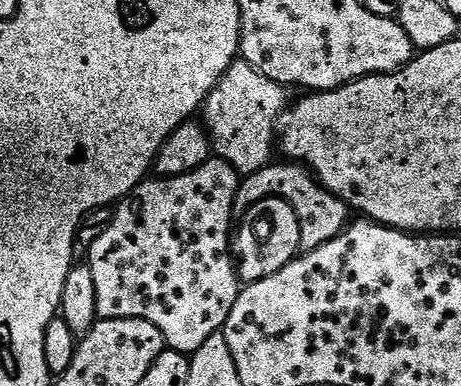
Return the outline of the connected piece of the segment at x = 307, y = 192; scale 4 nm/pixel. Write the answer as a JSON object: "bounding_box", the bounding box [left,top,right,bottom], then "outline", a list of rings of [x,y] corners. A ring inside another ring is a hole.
{"bounding_box":[236,161,350,253],"outline":[[[273,161],[252,175],[243,176],[236,194],[236,211],[244,213],[255,203],[272,196],[286,200],[297,214],[301,226],[301,252],[307,253],[326,245],[326,241],[338,237],[349,226],[350,208],[337,195],[326,190],[307,166],[295,161]]]}

